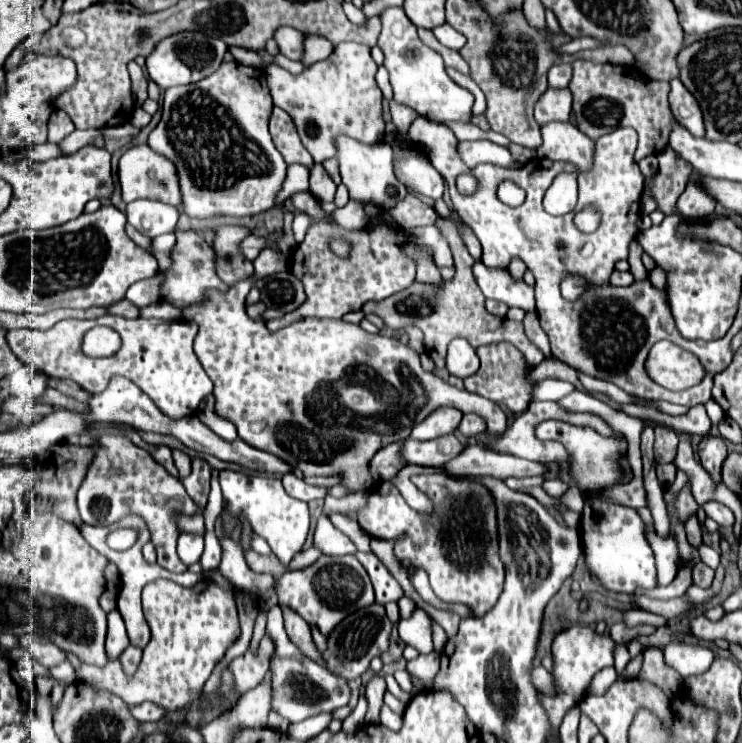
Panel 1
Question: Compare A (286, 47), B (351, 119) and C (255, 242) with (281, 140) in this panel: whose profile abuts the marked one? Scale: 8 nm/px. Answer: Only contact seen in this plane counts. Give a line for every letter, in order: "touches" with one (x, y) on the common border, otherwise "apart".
A: apart
B: touches (296, 130)
C: apart

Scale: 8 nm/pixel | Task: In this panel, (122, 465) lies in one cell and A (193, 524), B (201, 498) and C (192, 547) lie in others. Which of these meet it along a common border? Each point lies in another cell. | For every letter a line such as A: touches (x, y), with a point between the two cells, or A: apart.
A: touches (184, 514)
B: touches (189, 495)
C: touches (177, 552)

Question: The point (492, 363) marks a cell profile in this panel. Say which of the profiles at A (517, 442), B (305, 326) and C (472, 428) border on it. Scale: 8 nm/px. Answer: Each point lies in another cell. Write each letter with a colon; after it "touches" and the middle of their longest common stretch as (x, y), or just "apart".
A: touches (526, 409)
B: touches (483, 397)
C: apart

